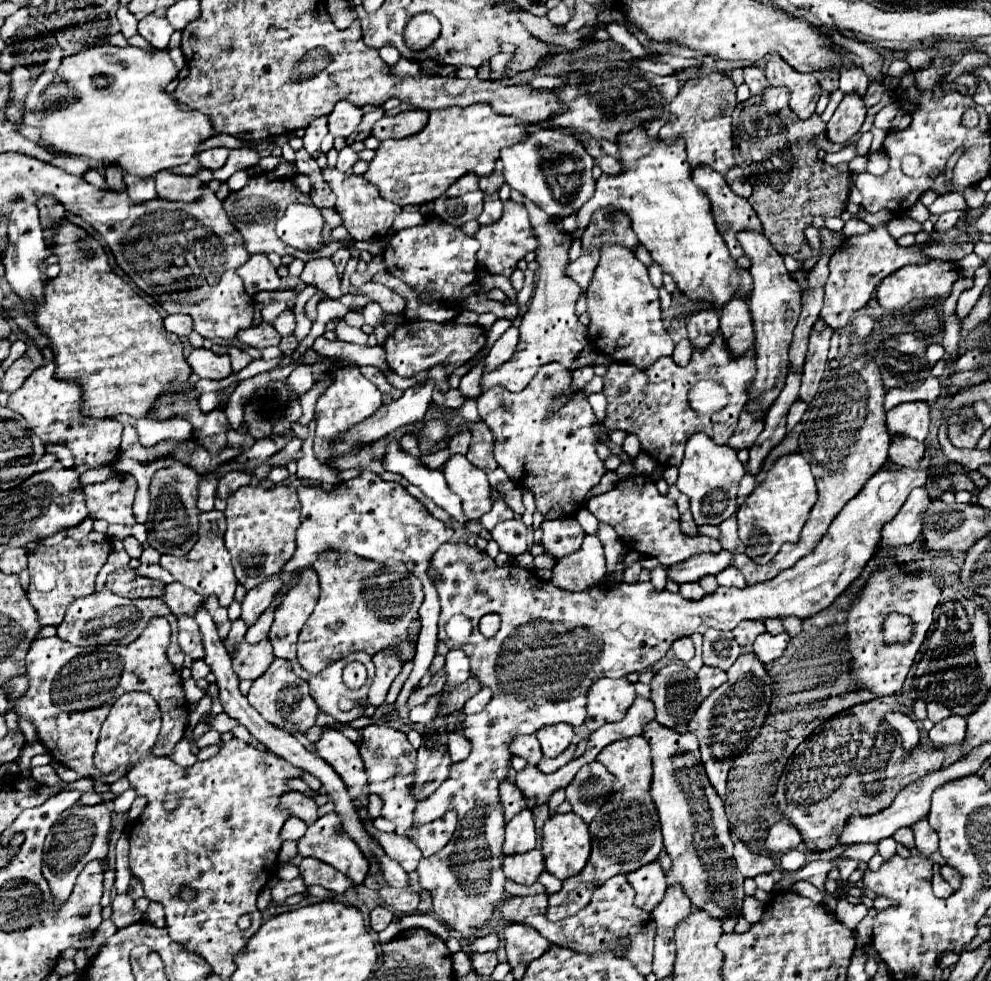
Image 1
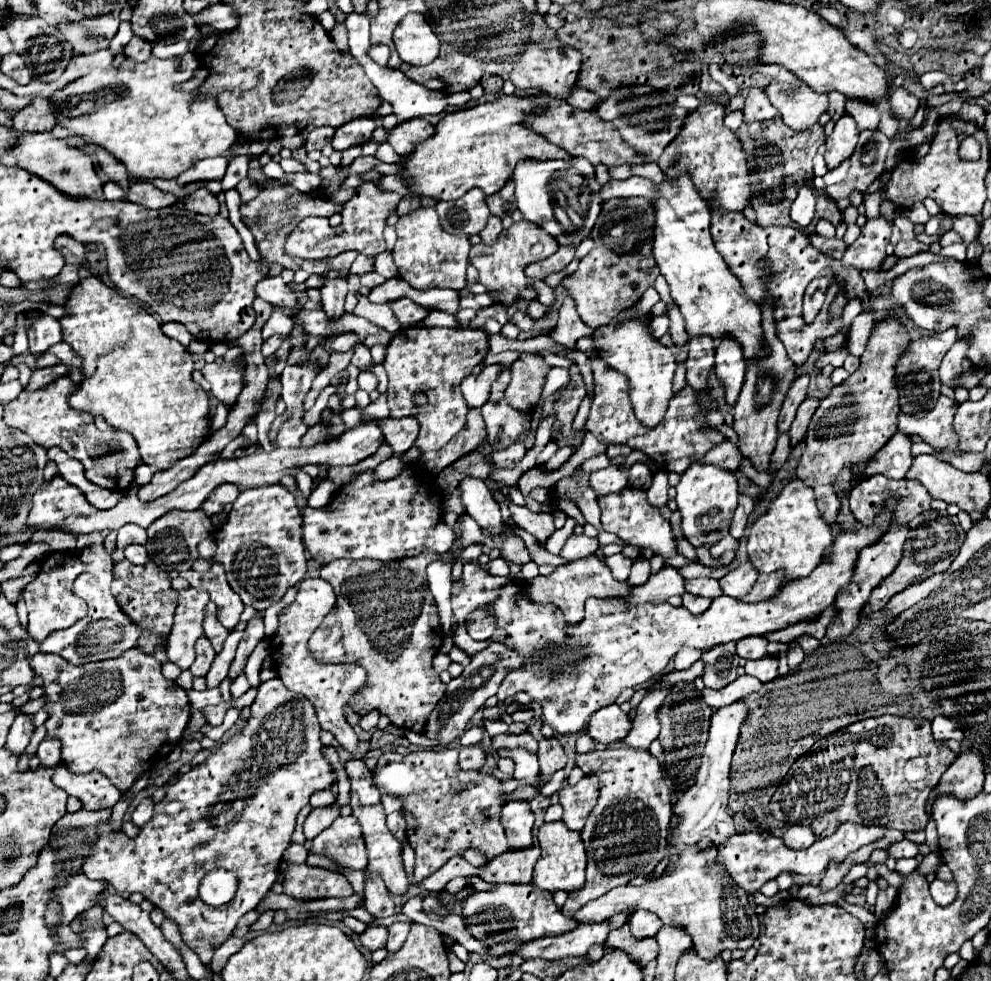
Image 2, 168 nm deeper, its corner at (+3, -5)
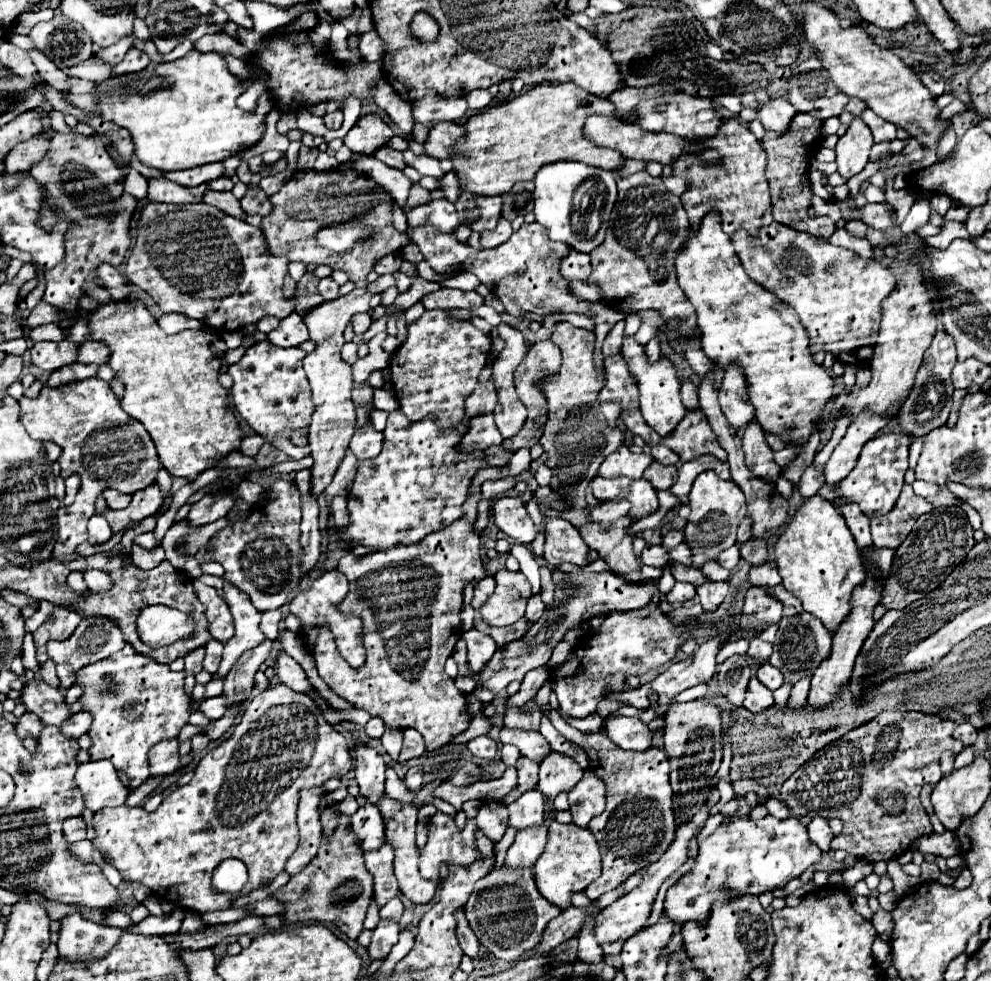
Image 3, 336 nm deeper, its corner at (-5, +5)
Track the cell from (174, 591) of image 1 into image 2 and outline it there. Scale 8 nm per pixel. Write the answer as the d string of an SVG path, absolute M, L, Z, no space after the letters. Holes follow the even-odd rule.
M197 588L179 592L179 606L175 612L173 632L167 644L167 660L181 670L191 668L195 660L195 642L203 636L203 614L209 594Z

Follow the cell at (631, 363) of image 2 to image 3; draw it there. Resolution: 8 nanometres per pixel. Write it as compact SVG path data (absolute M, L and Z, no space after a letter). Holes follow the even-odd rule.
M625 336L623 338L623 348L621 348L621 356L625 358L629 372L637 378L637 386L639 386L639 400L641 400L641 414L645 418L645 422L661 436L669 434L669 430L673 430L681 418L685 416L685 406L679 398L679 386L681 380L677 376L677 368L675 364L661 356L657 362L649 362L647 354L645 354L645 346L641 346L635 336Z

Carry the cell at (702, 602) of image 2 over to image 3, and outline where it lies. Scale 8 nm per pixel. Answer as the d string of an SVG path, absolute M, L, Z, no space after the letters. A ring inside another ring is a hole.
M705 582L705 584L697 586L697 596L699 596L705 612L717 610L717 606L727 596L727 582Z

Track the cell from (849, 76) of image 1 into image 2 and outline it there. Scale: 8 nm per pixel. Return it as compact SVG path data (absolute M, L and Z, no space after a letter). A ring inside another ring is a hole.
M847 100L847 114L853 116L859 130L877 130L881 120L881 108L865 100Z

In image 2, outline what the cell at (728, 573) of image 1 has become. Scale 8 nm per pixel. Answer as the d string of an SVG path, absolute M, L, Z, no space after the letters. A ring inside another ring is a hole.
M747 562L747 564L741 564L741 566L729 570L729 574L723 576L719 582L721 582L723 594L727 594L731 598L743 598L757 582L757 576L759 576L757 568L753 568L753 564Z

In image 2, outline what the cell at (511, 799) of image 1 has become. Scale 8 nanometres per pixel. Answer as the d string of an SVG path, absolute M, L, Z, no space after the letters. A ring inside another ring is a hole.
M457 748L421 750L405 756L385 752L385 758L379 758L379 766L373 772L373 780L381 792L397 794L403 800L401 812L407 820L407 840L415 850L415 884L437 872L455 854L465 852L465 848L477 848L489 860L509 848L499 820L505 802L501 800L501 792L489 792L489 788L497 788L497 780L483 772L461 770L457 754Z

